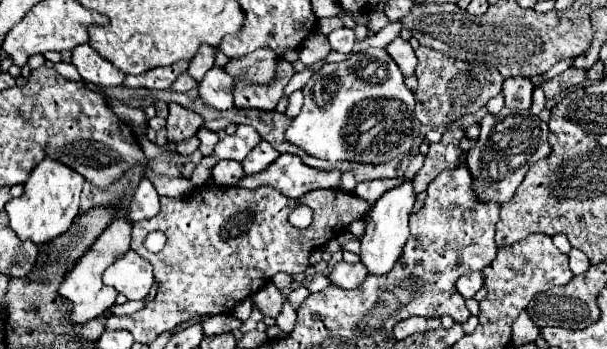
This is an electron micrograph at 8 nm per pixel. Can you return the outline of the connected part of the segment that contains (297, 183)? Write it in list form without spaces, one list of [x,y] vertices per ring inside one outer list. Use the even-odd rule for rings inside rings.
[[[283,153],[275,159],[265,171],[257,175],[245,175],[237,187],[255,189],[259,185],[271,185],[283,195],[291,199],[299,199],[301,195],[313,189],[333,189],[339,185],[341,171],[319,171],[301,161],[299,155]]]

